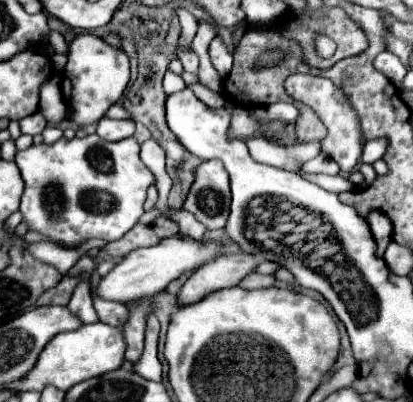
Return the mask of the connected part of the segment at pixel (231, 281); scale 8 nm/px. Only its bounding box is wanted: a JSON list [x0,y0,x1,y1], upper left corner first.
[178,251,262,305]

